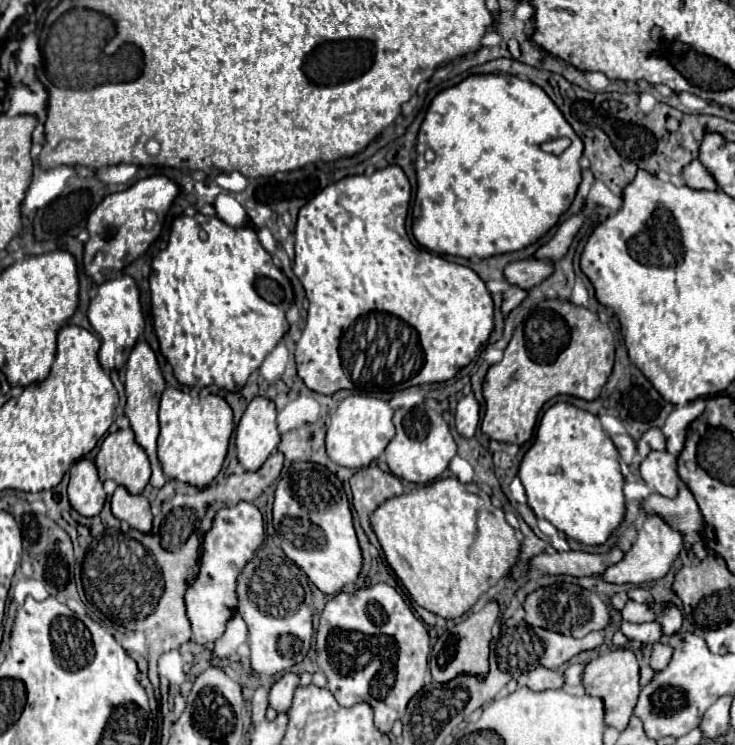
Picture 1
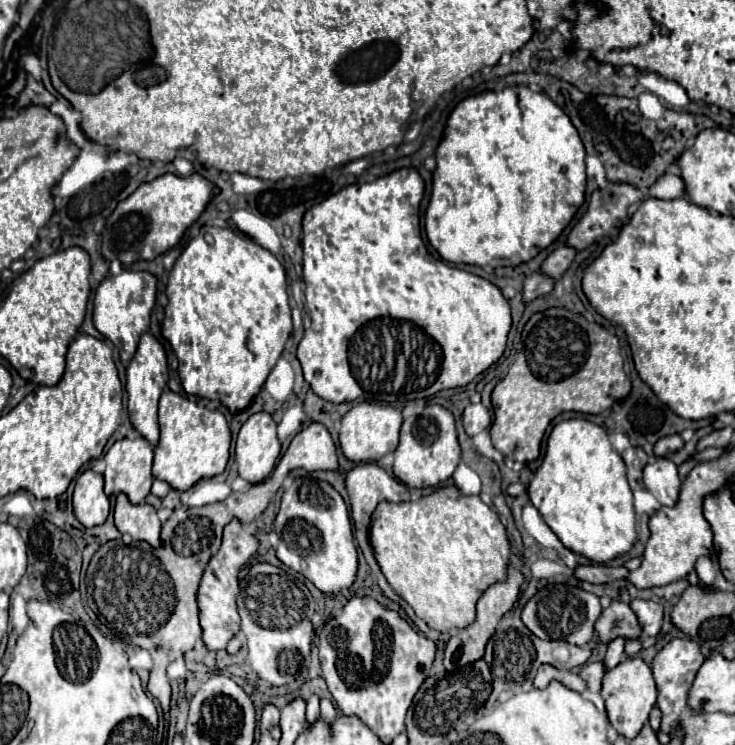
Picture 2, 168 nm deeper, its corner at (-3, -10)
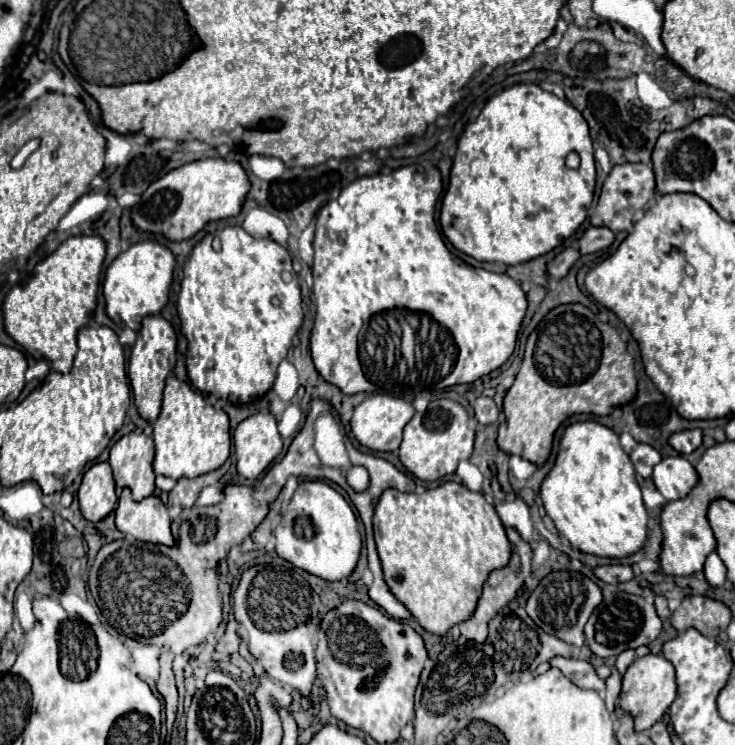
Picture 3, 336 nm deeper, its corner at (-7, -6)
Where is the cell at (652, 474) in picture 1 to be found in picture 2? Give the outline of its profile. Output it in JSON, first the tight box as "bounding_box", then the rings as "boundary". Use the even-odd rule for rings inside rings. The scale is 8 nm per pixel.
{"bounding_box":[644,458,682,506],"boundary":[[[656,458],[644,468],[646,488],[660,500],[664,506],[674,506],[678,502],[682,480],[678,476],[678,466],[668,458]]]}

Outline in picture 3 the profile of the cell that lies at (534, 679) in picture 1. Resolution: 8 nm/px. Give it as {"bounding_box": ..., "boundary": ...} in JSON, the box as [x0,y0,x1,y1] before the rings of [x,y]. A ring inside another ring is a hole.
{"bounding_box":[550,656,604,692],"boundary":[[[556,656],[556,658],[550,660],[550,666],[558,668],[566,678],[570,678],[580,688],[590,688],[590,690],[596,690],[596,692],[604,690],[604,680],[600,680],[594,672],[594,666],[584,662],[584,660]]]}

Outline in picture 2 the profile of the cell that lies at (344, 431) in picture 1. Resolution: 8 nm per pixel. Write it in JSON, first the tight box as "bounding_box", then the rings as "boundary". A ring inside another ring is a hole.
{"bounding_box":[340,404,402,462],"boundary":[[[356,404],[344,418],[340,428],[340,448],[352,462],[376,462],[398,448],[398,432],[402,426],[401,410],[388,404]]]}

